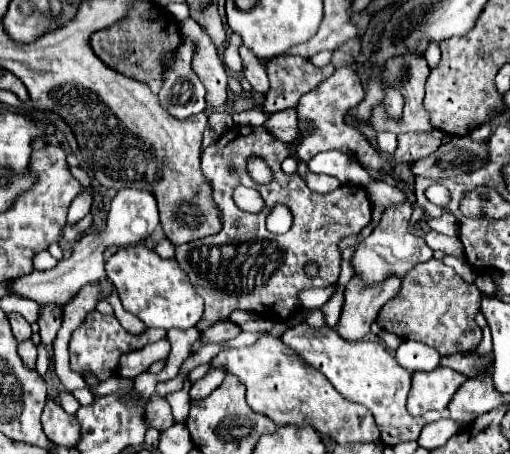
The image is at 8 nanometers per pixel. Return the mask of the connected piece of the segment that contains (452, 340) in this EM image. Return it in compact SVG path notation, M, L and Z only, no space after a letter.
M429 259L415 265L407 273L399 293L379 311L377 325L399 339L413 339L431 345L443 357L453 353L469 353L477 349L483 337L481 327L475 323L475 315L479 313L479 295L481 291L475 283L463 281L443 261Z

